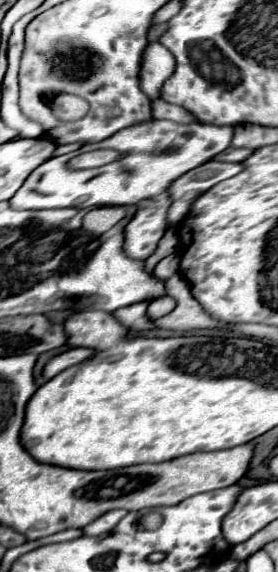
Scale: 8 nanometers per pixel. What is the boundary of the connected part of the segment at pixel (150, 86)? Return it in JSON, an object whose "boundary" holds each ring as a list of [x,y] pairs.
{"boundary":[[[161,43],[147,45],[147,53],[143,53],[143,69],[141,69],[141,89],[153,101],[161,97],[161,87],[175,71],[175,57],[167,53]]]}

